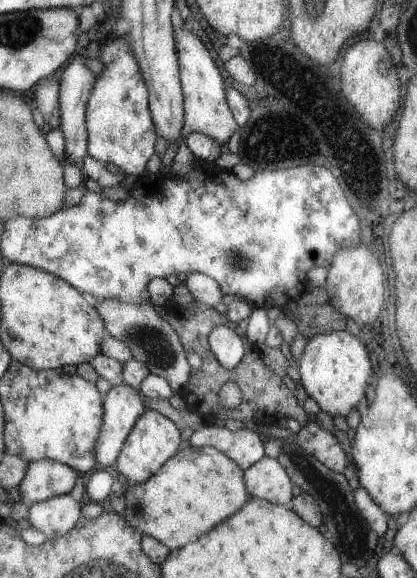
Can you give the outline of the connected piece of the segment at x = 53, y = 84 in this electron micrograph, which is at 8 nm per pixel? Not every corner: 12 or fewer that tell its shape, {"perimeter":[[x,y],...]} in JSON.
{"perimeter":[[52,77],[37,84],[33,105],[40,120],[59,128],[59,83]]}

